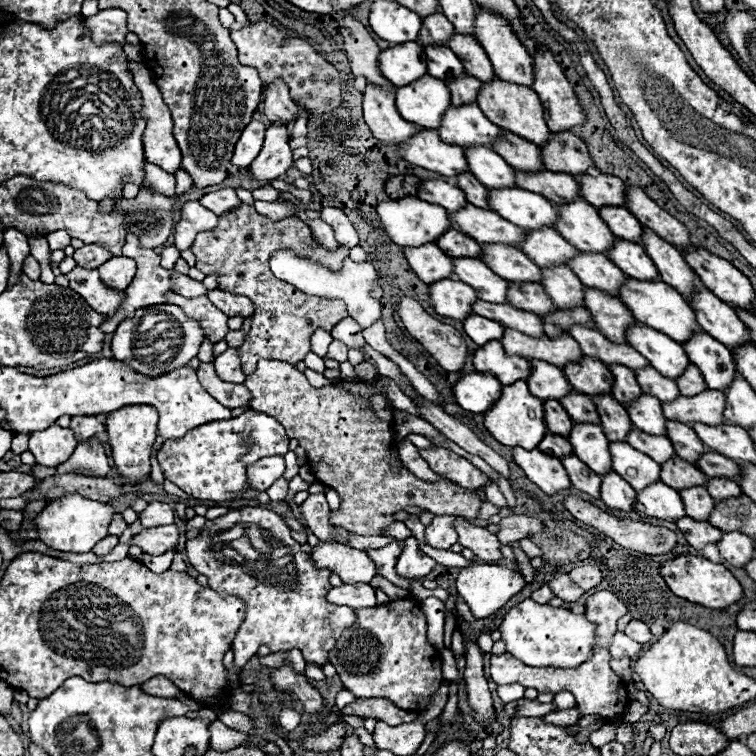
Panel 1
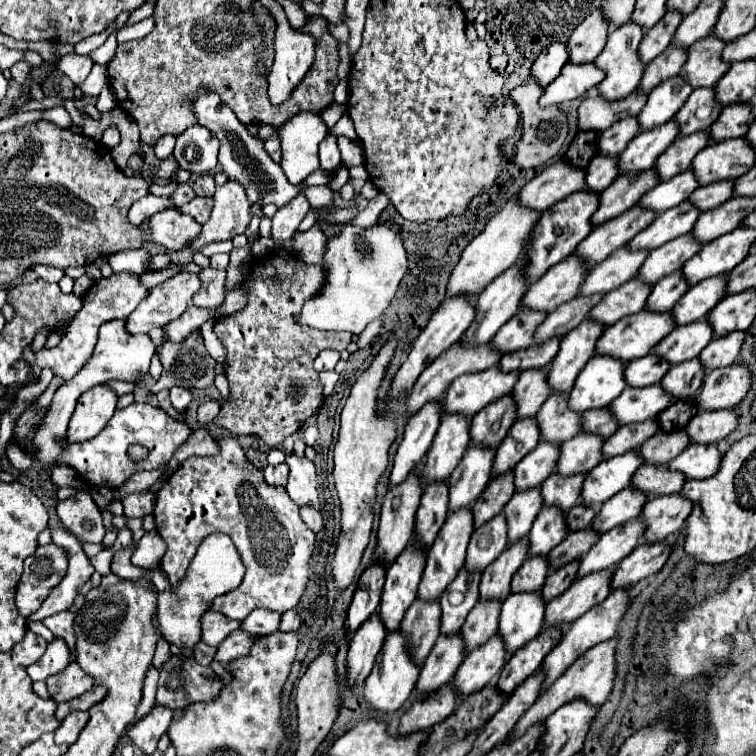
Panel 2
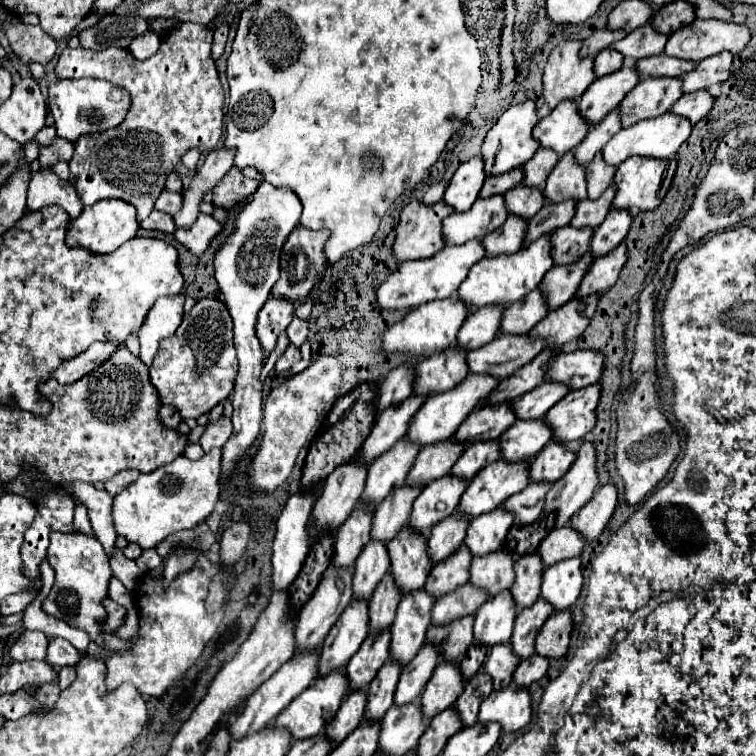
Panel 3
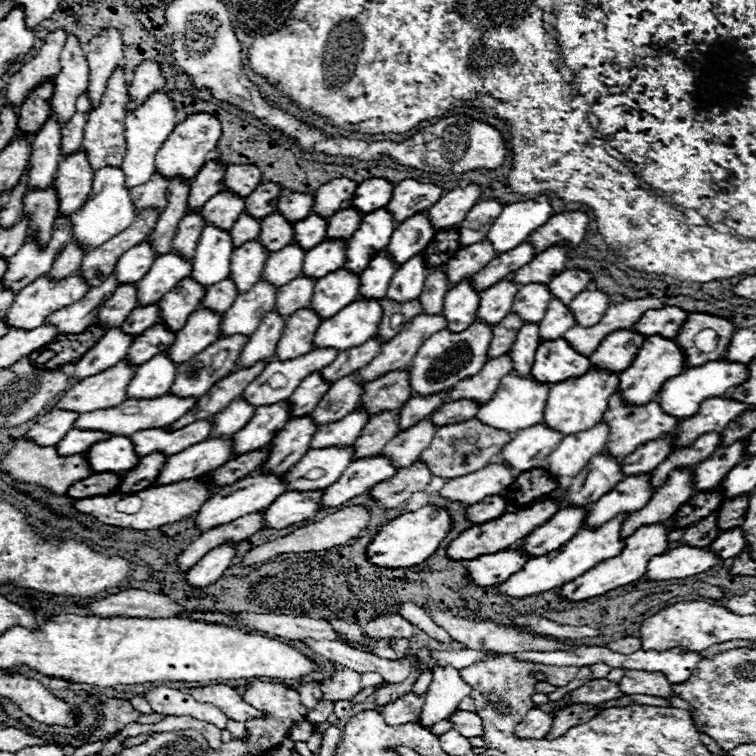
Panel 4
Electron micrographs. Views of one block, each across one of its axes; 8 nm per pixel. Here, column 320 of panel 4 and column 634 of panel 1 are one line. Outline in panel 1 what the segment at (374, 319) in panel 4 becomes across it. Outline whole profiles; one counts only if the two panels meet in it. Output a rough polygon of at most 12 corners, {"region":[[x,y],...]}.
{"region":[[628,326],[628,344],[666,378],[690,362],[680,342],[650,326]]}

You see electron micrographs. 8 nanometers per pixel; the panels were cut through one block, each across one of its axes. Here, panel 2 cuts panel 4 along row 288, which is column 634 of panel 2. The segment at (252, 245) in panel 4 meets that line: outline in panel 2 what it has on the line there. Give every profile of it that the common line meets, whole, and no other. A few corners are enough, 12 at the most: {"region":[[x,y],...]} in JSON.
{"region":[[692,202],[660,214],[632,250],[654,250],[688,234],[700,216]]}

